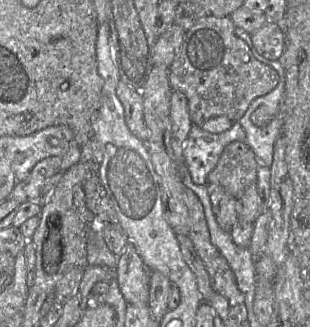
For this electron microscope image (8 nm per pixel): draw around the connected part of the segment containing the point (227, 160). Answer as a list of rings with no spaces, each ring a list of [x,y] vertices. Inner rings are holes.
[[[245,142],[228,144],[207,178],[207,186],[219,185],[235,199],[256,183],[259,161]]]

